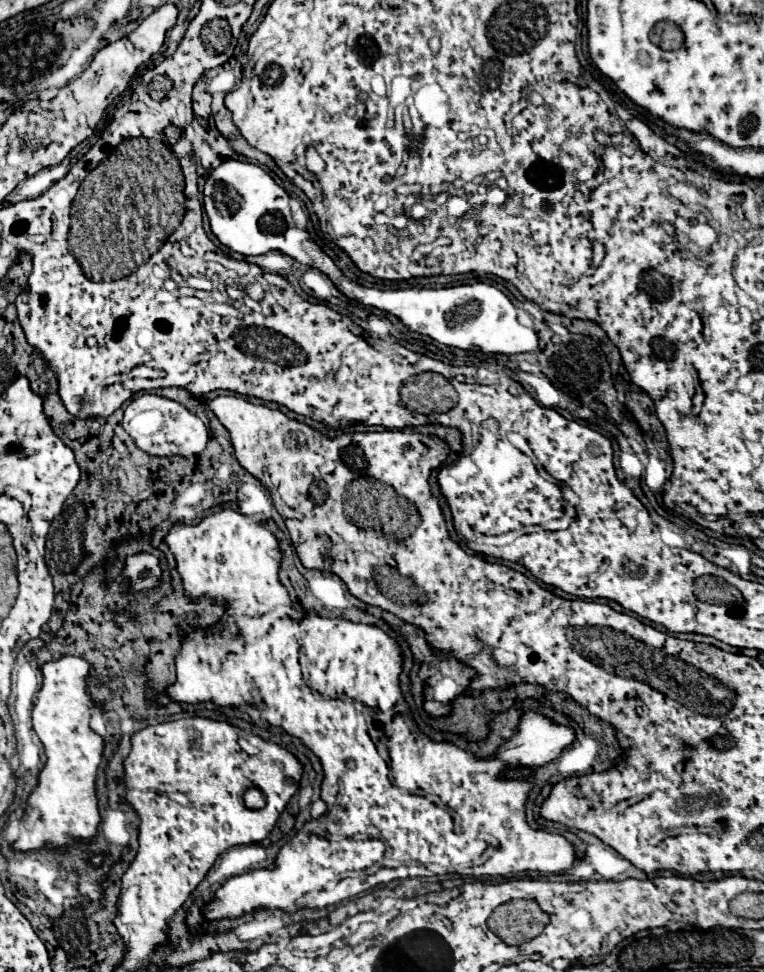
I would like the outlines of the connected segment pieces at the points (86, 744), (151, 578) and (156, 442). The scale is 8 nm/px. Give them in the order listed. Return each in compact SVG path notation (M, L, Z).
M61 656L59 660L45 662L41 672L43 684L33 706L33 730L45 746L47 760L37 776L37 786L27 798L27 820L31 820L33 826L21 833L12 847L24 852L55 850L57 854L65 854L77 842L93 842L101 824L95 778L105 740L91 730L89 718L91 714L105 712L105 706L91 697L91 668L85 658Z
M137 554L127 558L127 566L124 566L122 574L130 581L127 590L137 593L145 593L159 584L159 560L151 554Z
M143 394L133 398L125 408L121 426L133 438L135 446L151 456L195 456L205 450L209 440L205 424L195 414L191 414L179 402L157 394Z

